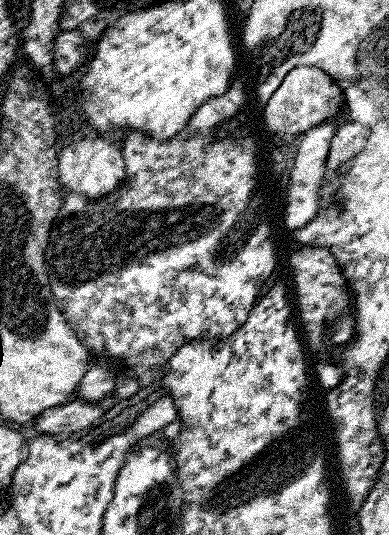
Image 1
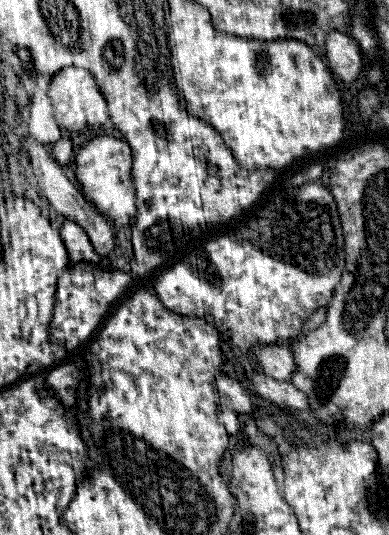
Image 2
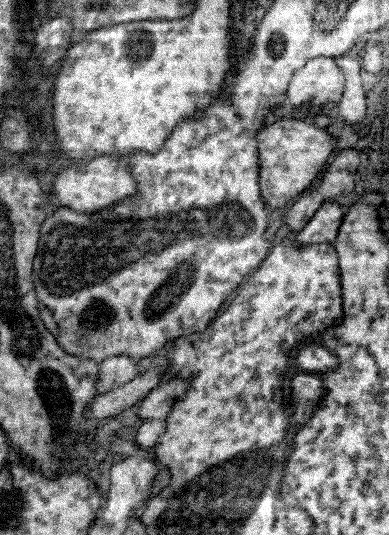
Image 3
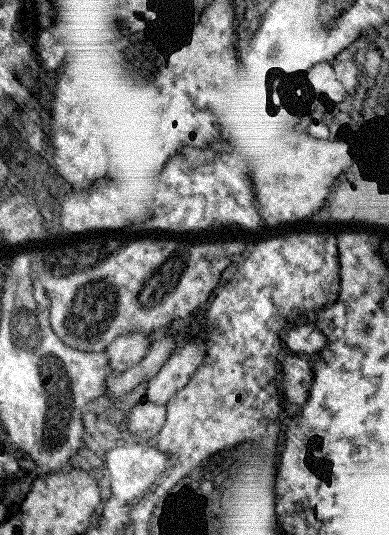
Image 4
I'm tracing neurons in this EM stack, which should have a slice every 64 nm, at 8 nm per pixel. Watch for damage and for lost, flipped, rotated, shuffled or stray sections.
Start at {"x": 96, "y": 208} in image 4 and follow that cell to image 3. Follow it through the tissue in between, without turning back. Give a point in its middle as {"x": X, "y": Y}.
{"x": 90, "y": 186}

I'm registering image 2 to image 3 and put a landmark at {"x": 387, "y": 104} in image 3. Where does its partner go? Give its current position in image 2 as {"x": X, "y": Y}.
{"x": 10, "y": 120}

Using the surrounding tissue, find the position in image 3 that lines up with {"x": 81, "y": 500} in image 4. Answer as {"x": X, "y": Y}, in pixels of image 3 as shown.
{"x": 82, "y": 513}

